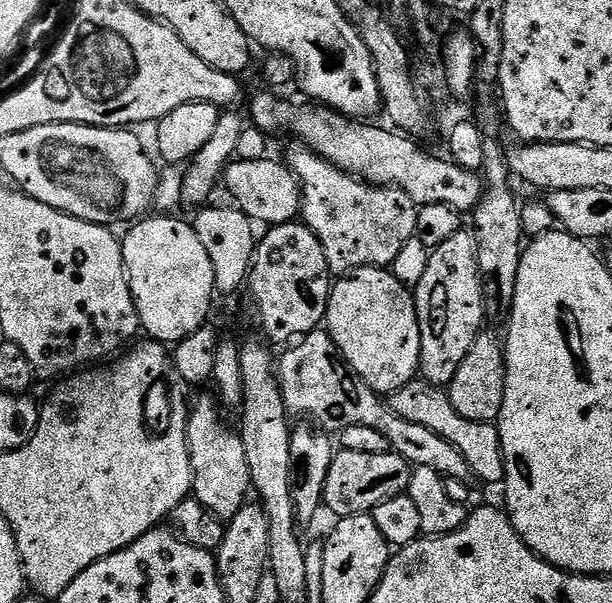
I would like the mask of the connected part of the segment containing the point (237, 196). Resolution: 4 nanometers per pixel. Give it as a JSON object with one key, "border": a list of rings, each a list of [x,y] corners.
{"border":[[[272,157],[258,161],[236,159],[228,164],[222,176],[223,186],[228,186],[232,194],[231,201],[239,210],[251,219],[253,224],[264,223],[268,227],[277,227],[291,223],[300,213],[300,183],[283,162],[275,163]]]}

